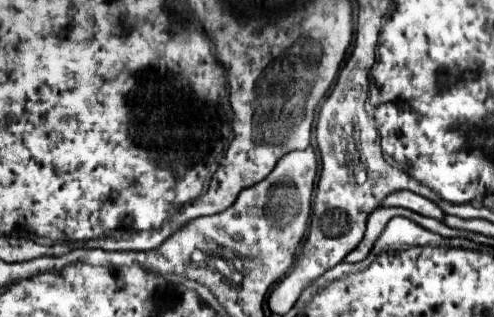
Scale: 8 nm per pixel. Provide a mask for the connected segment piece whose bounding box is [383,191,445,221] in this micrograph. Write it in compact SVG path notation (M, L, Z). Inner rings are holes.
M397 191L393 193L391 197L387 197L383 201L383 207L405 207L405 209L411 209L419 215L425 215L425 217L433 217L433 219L439 219L443 221L445 213L429 199L417 195L417 193L411 193L411 191Z

